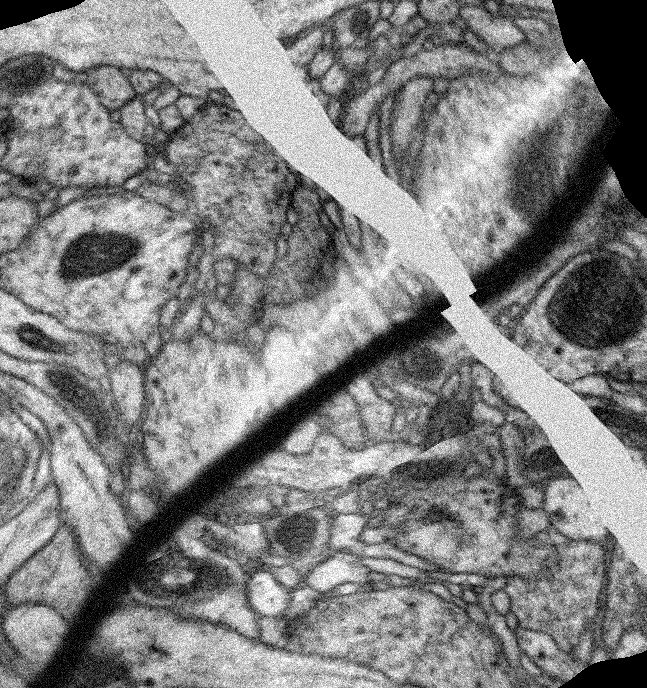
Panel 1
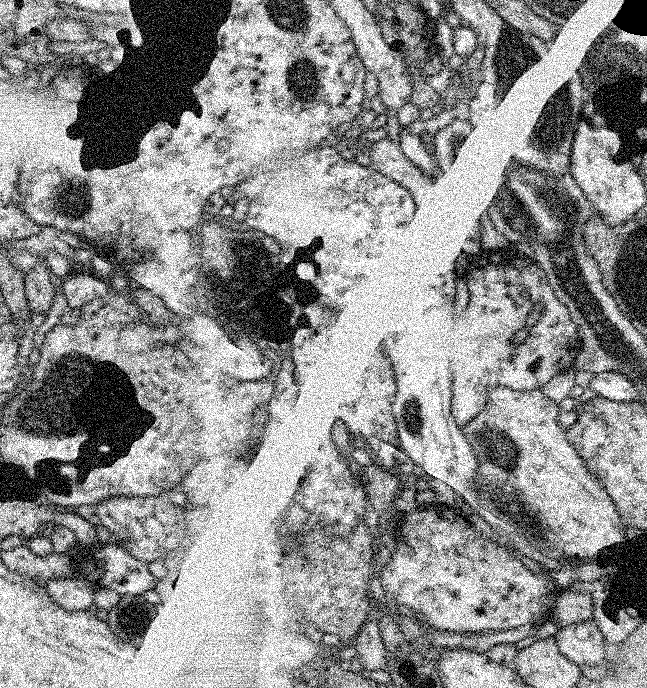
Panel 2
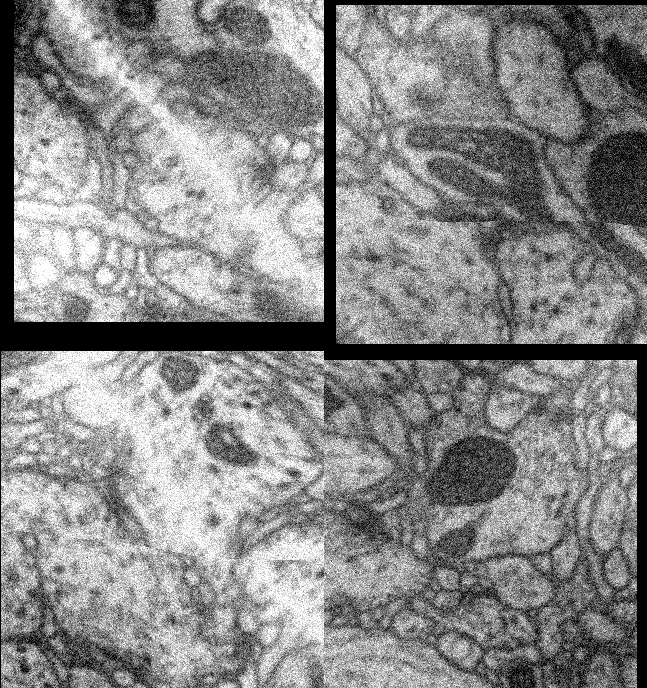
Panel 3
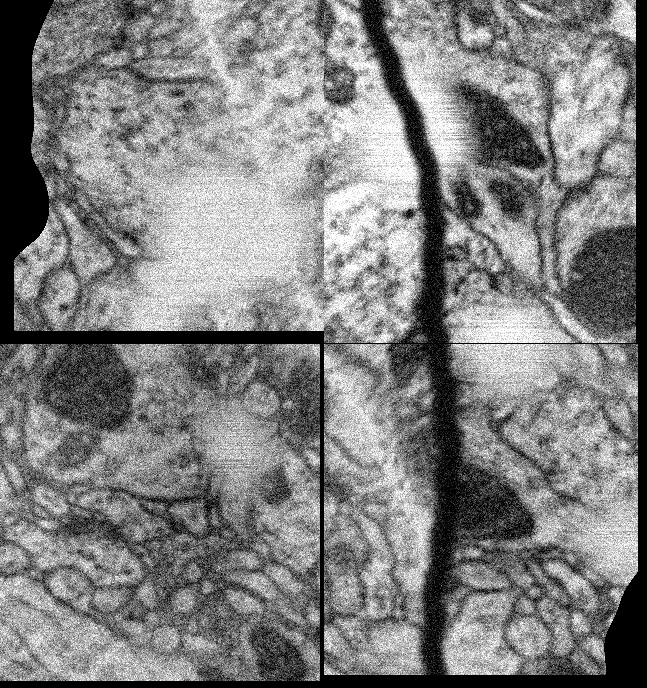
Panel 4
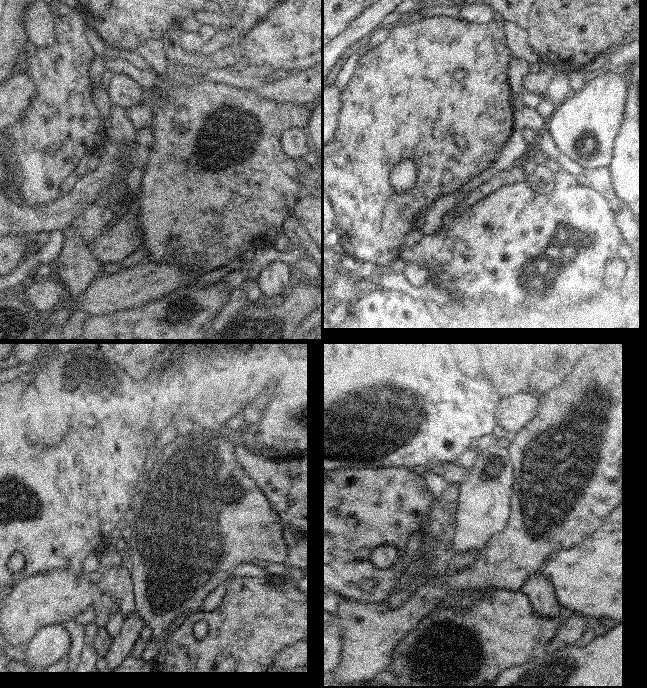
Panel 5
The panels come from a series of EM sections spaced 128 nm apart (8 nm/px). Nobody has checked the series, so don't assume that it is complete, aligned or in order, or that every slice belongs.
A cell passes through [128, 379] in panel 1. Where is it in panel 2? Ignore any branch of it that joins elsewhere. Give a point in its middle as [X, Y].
[504, 290]

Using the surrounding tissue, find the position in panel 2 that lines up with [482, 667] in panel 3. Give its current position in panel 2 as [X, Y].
[94, 618]

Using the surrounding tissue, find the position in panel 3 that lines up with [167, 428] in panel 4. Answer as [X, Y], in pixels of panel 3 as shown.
[544, 484]

